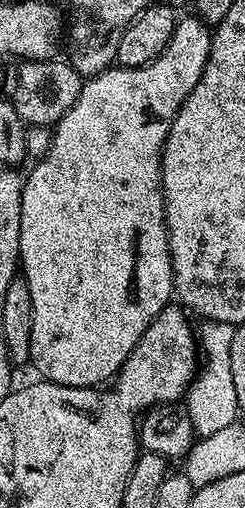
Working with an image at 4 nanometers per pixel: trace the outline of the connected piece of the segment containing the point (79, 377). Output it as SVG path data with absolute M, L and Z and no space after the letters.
M197 16L179 17L178 25L174 28L174 35L167 46L166 51L156 60L152 60L146 66L137 66L136 68L128 68L127 66L118 66L96 74L83 85L75 104L60 119L53 131L54 139L52 140L52 148L43 156L41 160L33 163L34 171L29 175L25 175L22 184L22 203L20 204L20 248L18 256L20 259L20 274L26 279L28 284L28 292L32 292L32 332L30 333L30 362L39 370L41 377L48 382L55 382L61 386L81 386L83 388L98 388L103 384L109 383L111 379L117 375L122 369L122 365L128 360L128 356L132 352L132 348L136 348L136 344L140 340L140 336L144 336L144 332L148 328L148 324L152 324L152 320L156 320L160 316L160 312L165 306L171 305L172 295L174 294L174 269L172 268L172 260L170 259L170 245L168 244L168 236L166 235L166 205L164 204L164 196L162 195L162 149L166 143L166 137L170 131L172 120L176 116L176 112L184 104L184 100L192 92L192 88L196 88L196 84L200 80L200 76L204 72L204 64L208 64L208 56L210 55L210 40L212 37L211 27L207 26L201 18Z

